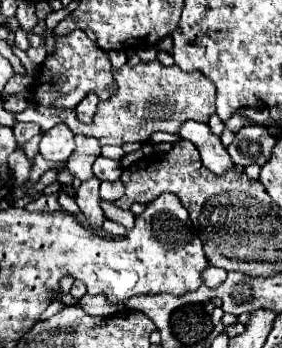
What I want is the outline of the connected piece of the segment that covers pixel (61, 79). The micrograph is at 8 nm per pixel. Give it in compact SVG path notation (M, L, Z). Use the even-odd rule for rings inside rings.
M76 29L70 35L56 37L54 51L36 73L32 97L38 105L58 109L74 109L88 93L96 93L100 101L106 101L114 95L117 88L110 67L112 65L108 53L102 51L82 29Z

